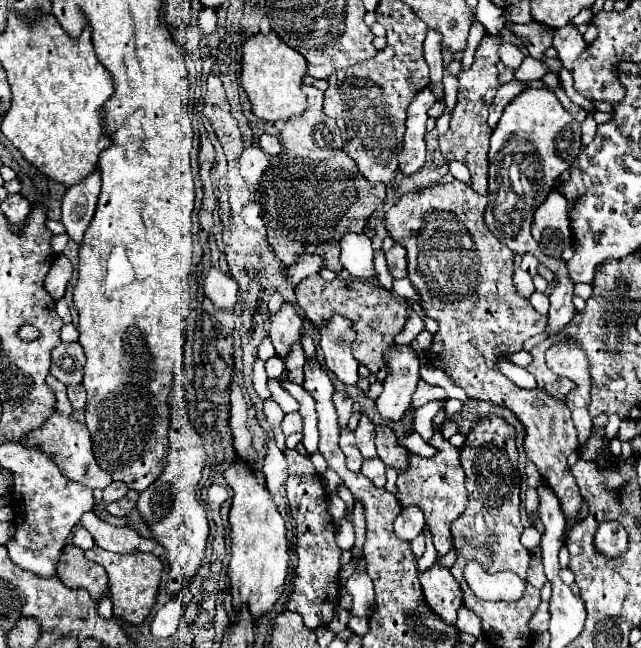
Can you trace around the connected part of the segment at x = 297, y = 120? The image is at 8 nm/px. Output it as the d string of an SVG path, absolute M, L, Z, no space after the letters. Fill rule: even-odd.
M303 85L303 91L307 95L307 109L303 111L303 115L299 117L291 117L291 121L285 123L285 127L279 133L279 141L281 145L297 155L297 157L311 157L311 159L327 159L331 157L337 149L343 147L343 139L341 139L341 131L335 123L335 119L327 117L323 113L323 91L319 91L313 85Z

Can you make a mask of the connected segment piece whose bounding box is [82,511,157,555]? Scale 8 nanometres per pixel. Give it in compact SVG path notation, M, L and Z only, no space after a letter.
M93 511L85 513L82 517L82 526L93 535L95 543L101 549L127 555L133 551L153 551L157 543L153 539L139 537L133 529L129 527L113 527L105 521L101 521Z

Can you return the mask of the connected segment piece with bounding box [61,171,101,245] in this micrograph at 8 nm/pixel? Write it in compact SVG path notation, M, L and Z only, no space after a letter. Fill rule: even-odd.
M93 171L79 185L69 187L65 197L63 197L61 223L65 225L67 235L77 245L81 245L83 233L85 233L87 225L91 223L91 217L95 213L99 189L101 189L101 177L99 177L99 171Z

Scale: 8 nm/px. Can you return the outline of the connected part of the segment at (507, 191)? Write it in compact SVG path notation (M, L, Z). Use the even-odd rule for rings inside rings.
M525 89L525 93L517 95L503 111L503 117L497 123L497 129L491 135L491 149L489 149L489 205L485 213L485 223L487 227L495 233L495 237L505 243L513 253L523 255L523 253L533 253L541 265L545 265L555 277L557 277L557 287L555 287L555 303L551 303L549 309L549 323L547 323L547 333L559 333L563 327L573 319L575 307L573 307L573 281L567 273L567 265L561 259L561 265L555 265L553 257L541 255L541 251L535 245L535 239L531 237L531 223L533 223L533 213L535 209L543 203L547 193L553 189L555 179L567 171L573 161L577 159L581 151L581 131L579 123L563 109L559 99L551 89Z

